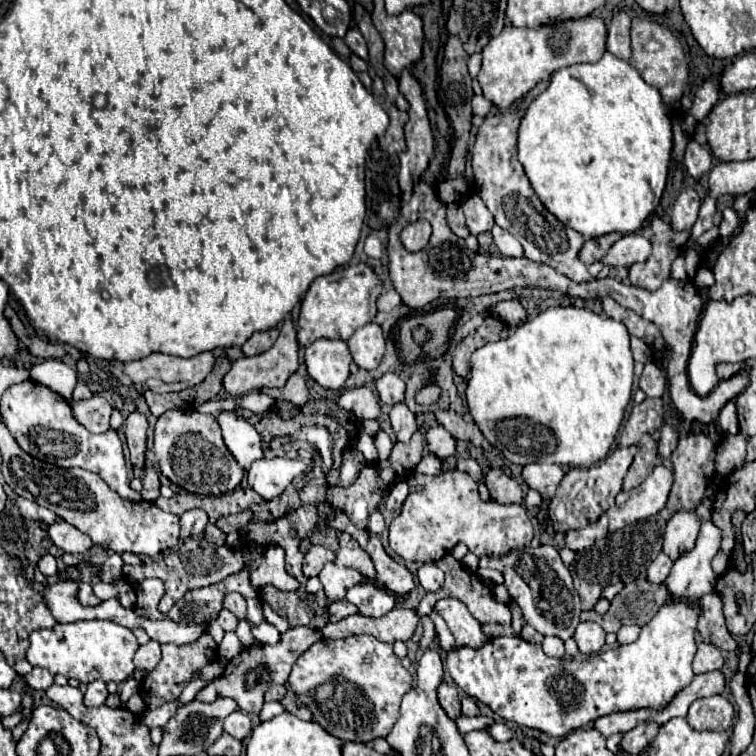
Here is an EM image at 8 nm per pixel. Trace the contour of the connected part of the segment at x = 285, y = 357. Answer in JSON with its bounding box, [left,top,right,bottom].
[224,320,298,396]

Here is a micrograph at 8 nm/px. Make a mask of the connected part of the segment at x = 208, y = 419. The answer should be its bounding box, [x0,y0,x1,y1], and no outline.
[154,409,244,496]

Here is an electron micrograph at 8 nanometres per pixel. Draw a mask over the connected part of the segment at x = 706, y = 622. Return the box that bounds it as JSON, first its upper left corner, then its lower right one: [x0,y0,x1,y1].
[698,593,736,652]

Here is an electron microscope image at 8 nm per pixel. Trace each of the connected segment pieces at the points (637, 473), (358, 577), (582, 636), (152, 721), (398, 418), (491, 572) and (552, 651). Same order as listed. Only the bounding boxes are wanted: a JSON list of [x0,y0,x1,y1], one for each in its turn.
[[622,434,658,492],[318,562,364,602],[574,622,606,654],[142,700,182,732],[390,402,418,442],[476,568,504,584],[542,636,564,658]]

